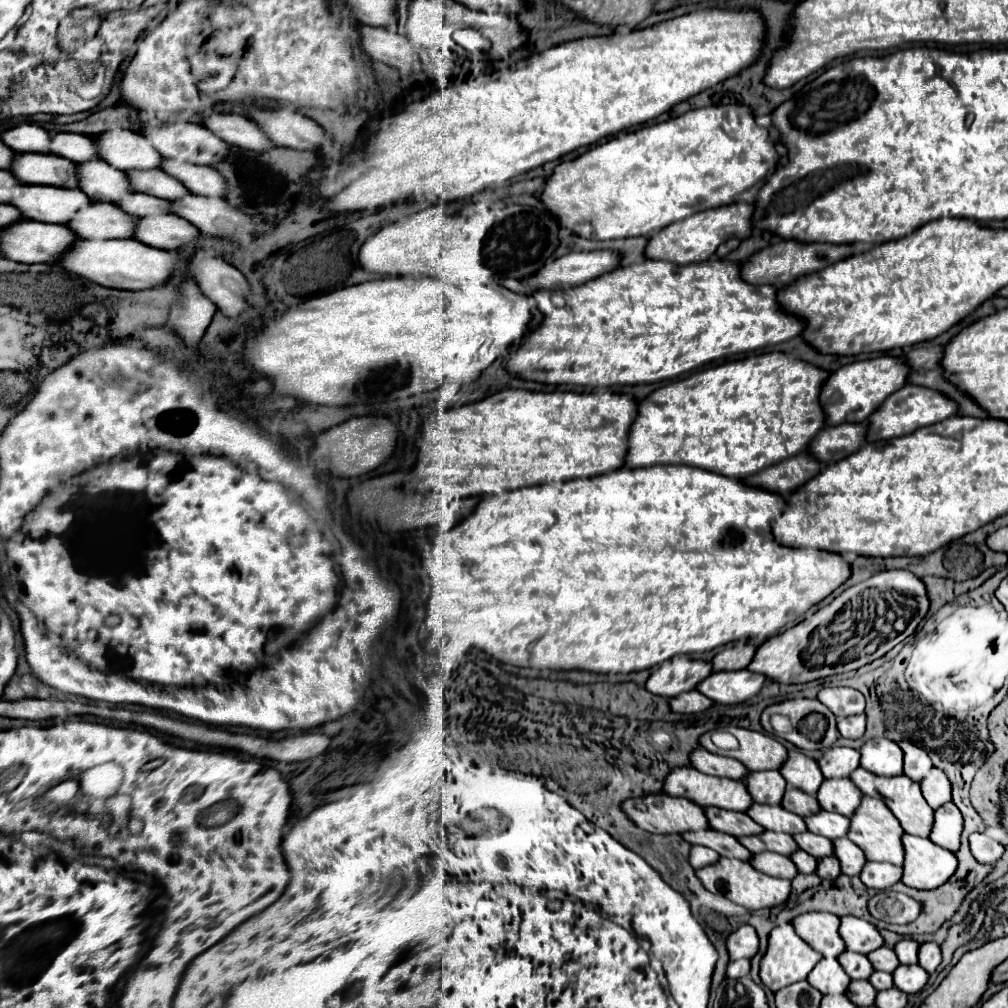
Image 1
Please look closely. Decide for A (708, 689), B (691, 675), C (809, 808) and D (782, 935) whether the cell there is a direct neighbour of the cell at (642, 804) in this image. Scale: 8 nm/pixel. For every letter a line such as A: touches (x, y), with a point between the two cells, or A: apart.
A: apart
B: apart
C: apart
D: apart

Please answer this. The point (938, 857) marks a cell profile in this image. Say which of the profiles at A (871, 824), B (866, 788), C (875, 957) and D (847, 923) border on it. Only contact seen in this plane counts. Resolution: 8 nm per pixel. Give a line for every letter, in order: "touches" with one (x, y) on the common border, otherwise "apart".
A: touches (903, 849)
B: touches (916, 835)
C: apart
D: apart

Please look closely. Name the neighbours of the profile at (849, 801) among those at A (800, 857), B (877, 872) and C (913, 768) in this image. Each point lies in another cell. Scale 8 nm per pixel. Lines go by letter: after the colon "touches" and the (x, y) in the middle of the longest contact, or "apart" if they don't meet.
A: apart
B: apart
C: apart

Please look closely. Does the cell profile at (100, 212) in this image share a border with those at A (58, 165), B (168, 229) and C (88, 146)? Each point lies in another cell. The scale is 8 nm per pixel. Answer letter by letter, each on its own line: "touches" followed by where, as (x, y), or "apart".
A: apart
B: touches (132, 228)
C: apart

